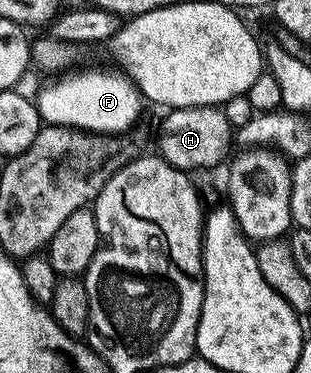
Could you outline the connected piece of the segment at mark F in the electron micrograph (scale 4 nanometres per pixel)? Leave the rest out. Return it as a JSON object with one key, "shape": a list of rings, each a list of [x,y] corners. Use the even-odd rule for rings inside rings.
{"shape":[[[82,72],[68,74],[56,84],[44,87],[36,97],[38,114],[45,125],[76,127],[80,130],[96,131],[99,134],[127,133],[135,124],[144,102],[138,88],[125,75],[114,72]]]}

